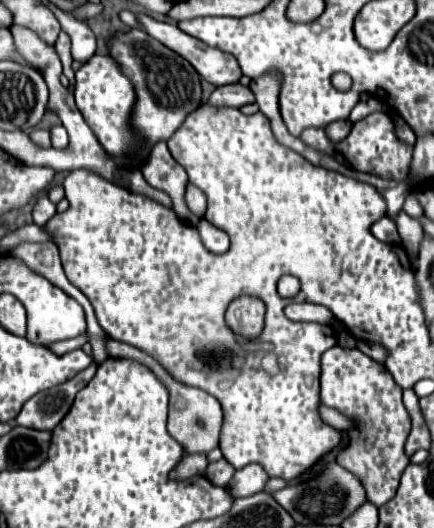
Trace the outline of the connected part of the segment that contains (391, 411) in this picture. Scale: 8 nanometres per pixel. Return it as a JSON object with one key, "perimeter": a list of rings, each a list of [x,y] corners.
{"perimeter":[[[338,345],[322,355],[320,383],[322,403],[358,423],[358,427],[348,433],[348,447],[338,453],[338,463],[360,479],[368,501],[382,507],[396,495],[400,475],[410,463],[404,453],[404,443],[410,433],[410,415],[402,403],[402,389],[380,363],[358,349],[342,349]]]}

